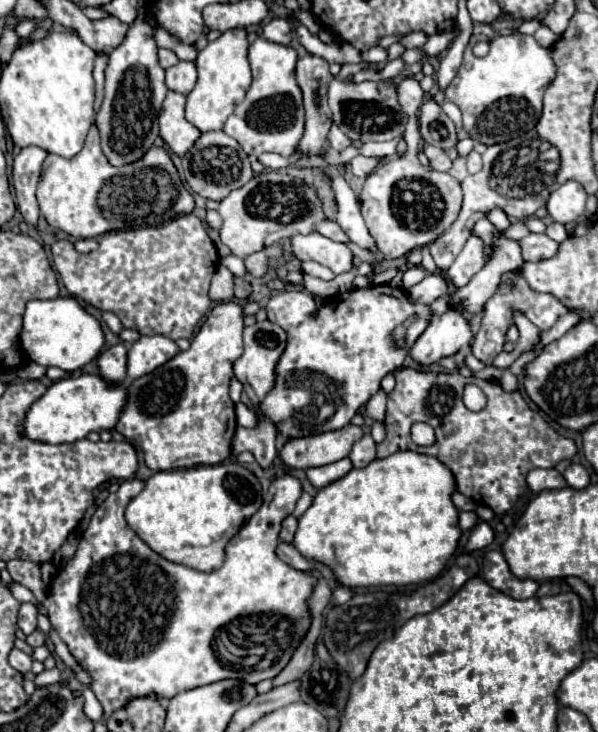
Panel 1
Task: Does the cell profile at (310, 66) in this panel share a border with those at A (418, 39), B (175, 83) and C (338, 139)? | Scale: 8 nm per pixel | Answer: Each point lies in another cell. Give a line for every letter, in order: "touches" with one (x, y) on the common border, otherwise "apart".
A: apart
B: apart
C: touches (328, 135)

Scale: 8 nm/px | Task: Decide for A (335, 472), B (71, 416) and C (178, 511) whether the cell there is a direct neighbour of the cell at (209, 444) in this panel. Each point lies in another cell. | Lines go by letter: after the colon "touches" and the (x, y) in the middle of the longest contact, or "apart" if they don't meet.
A: apart
B: touches (122, 406)
C: touches (192, 466)

